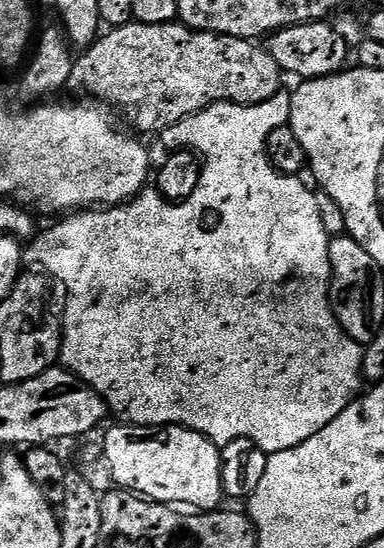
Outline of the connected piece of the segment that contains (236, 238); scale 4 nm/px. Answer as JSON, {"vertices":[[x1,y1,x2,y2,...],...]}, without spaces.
{"vertices":[[281,90,277,94,273,94,273,98,269,98,260,104,214,104,205,110,201,110,197,114,193,114,189,118,185,118,181,122,177,122,173,126,169,126,161,133,161,140,167,147,167,150,186,150,194,152,201,157,203,165,203,173,197,182,197,190,193,190,193,194,188,200,182,202,172,202,157,190,144,190,138,196,128,200,126,204,116,204,114,206,104,207,102,210,79,210,74,214,67,214,62,217,60,224,55,224,47,233,36,235,34,239,26,245,25,260,28,265,38,266,48,277,57,279,63,283,63,288,67,291,67,309,62,309,61,319,63,321,63,351,61,353,62,367,66,368,75,376,82,378,93,390,97,390,100,396,107,401,107,407,112,413,115,412,120,416,122,423,127,426,138,426,141,428,153,428,156,426,178,426,181,428,191,428,195,432,199,432,203,436,207,436,217,445,228,444,237,438,249,438,253,442,257,442,257,446,261,446,261,450,268,454,272,452,280,452,281,450,293,450,297,446,301,446,301,442,305,442,309,438,313,438,313,434,317,434,317,430,325,430,325,426,329,426,329,422,333,422,333,418,337,418,337,414,341,414,351,405,352,400,360,395,361,389,359,384,363,380,363,349,364,345,359,344,355,339,343,331,343,327,337,322,335,311,331,308,331,297,329,295,329,285,331,282,331,263,329,262,329,246,332,242,332,237,327,235,325,230,325,222,321,222,321,210,317,210,317,198,312,189,307,189,302,184,302,179,299,176,285,176,278,172,272,166,267,157,267,139,273,130,284,127,291,118,291,92]]}

